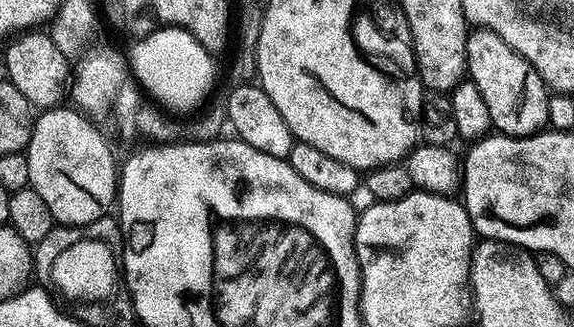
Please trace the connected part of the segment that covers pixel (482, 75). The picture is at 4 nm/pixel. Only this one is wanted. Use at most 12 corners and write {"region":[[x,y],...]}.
{"region":[[497,32],[467,35],[467,74],[500,134],[547,126],[549,87]]}

